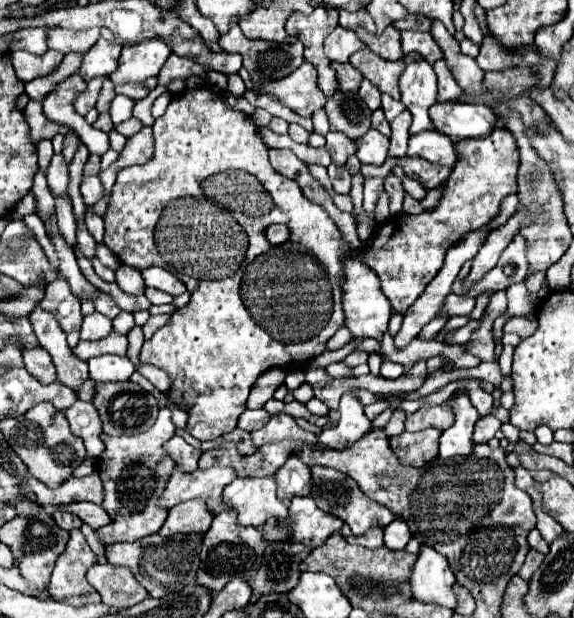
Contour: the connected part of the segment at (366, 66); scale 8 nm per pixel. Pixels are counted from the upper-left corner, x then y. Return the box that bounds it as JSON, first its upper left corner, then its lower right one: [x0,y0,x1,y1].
[349,49,421,99]

